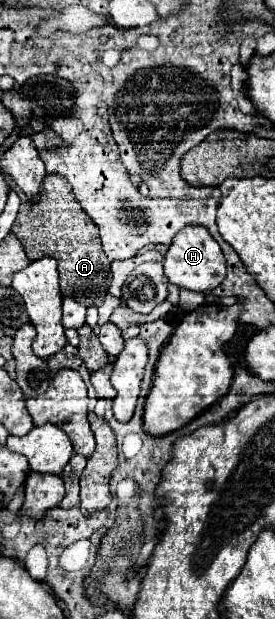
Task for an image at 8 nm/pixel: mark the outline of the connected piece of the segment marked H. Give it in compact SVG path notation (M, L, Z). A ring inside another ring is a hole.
M190 225L190 227L184 227L172 239L172 245L168 247L166 257L164 257L164 273L168 281L176 287L206 293L206 291L216 289L226 277L226 259L222 255L220 245L214 241L210 231L206 231L206 227Z

